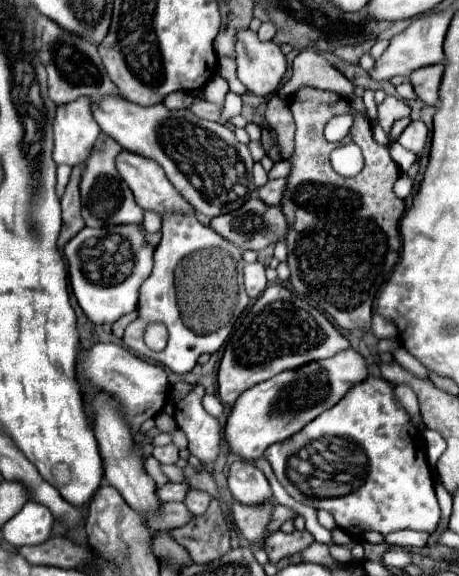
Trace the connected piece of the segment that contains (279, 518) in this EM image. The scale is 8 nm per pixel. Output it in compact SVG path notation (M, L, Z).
M276 505L274 507L274 515L272 515L272 521L270 521L270 527L268 527L268 533L274 533L280 529L282 525L288 519L294 519L298 513L290 507L284 507L284 505Z

